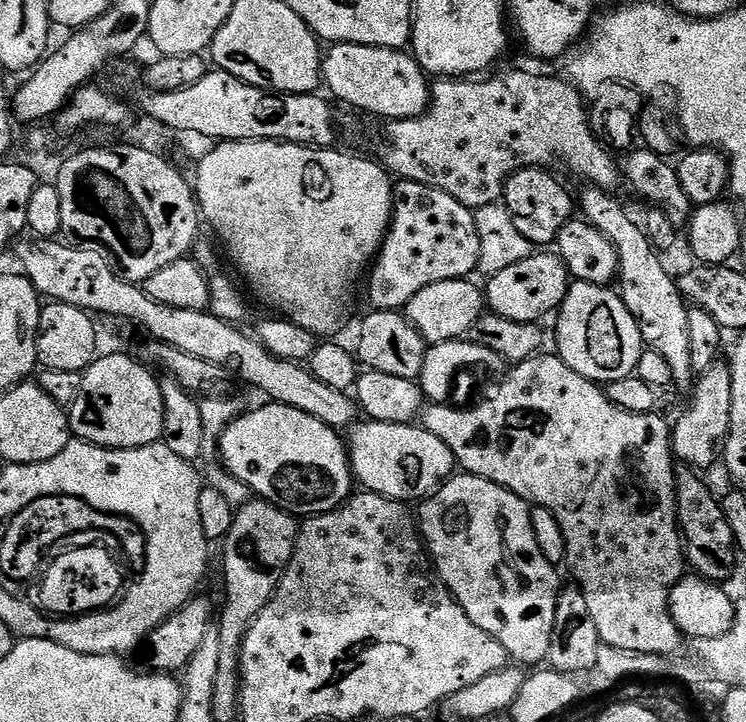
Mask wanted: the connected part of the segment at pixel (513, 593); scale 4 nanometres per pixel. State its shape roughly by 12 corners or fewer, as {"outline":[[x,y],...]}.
{"outline":[[456,474],[419,505],[436,575],[517,665],[562,591],[528,501]]}

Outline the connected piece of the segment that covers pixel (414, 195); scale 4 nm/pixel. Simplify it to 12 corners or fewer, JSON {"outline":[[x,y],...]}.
{"outline":[[409,180],[366,276],[373,309],[480,267],[476,213]]}

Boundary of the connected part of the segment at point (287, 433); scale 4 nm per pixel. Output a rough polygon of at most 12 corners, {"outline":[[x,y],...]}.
{"outline":[[275,402],[228,425],[226,471],[307,518],[353,495],[345,437]]}

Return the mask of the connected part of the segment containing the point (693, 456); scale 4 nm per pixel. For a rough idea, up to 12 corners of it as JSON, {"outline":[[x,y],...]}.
{"outline":[[730,366],[695,377],[672,428],[681,465],[712,468],[730,434]]}

